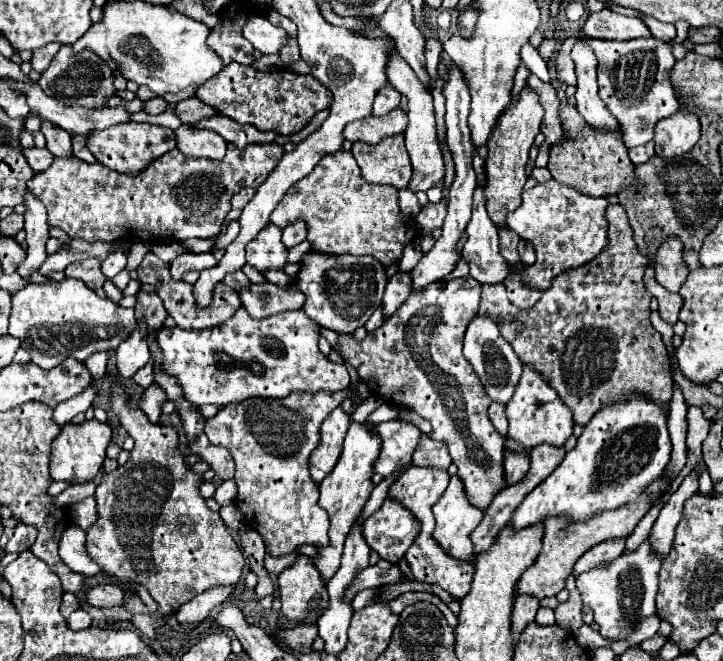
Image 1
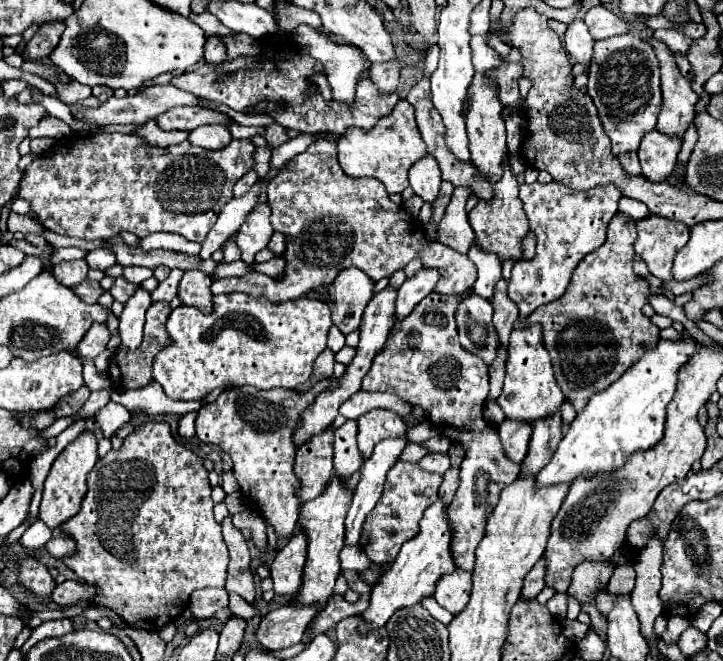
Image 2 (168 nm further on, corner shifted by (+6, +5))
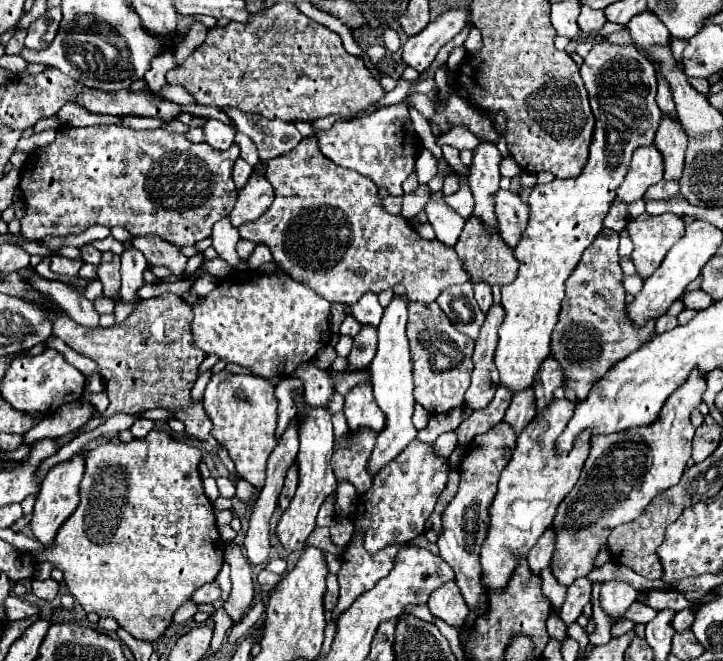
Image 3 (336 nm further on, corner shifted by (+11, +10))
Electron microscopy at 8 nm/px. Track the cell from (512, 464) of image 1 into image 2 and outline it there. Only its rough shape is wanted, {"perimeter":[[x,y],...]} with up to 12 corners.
{"perimeter":[[505,419],[499,437],[509,461],[523,463],[531,425]]}

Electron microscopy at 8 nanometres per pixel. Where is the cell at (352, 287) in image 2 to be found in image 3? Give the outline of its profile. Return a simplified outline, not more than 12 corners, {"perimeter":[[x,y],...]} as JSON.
{"perimeter":[[352,316],[340,326],[340,334],[354,338],[360,324]]}

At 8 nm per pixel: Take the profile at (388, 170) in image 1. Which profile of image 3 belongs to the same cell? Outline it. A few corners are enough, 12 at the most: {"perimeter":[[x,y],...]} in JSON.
{"perimeter":[[406,104],[386,106],[316,138],[334,164],[392,196],[414,170],[420,140]]}

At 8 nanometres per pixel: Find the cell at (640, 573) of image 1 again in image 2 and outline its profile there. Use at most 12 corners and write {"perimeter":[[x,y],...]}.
{"perimeter":[[607,587],[597,591],[595,607],[603,617],[613,609],[619,595],[609,593]]}

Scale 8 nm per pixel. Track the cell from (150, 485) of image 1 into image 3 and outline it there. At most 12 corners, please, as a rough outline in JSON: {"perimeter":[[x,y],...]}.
{"perimeter":[[196,446],[86,452],[52,546],[86,612],[156,642],[224,542]]}

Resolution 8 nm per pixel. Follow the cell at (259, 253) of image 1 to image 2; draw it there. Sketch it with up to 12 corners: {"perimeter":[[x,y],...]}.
{"perimeter":[[267,203],[255,207],[239,229],[241,259],[253,263],[273,227]]}

